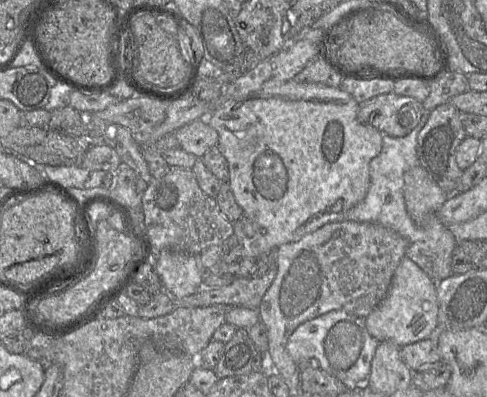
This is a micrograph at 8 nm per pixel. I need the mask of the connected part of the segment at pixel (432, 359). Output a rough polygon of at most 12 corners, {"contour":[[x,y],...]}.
{"contour":[[431,338],[401,347],[400,357],[413,372],[441,361]]}

